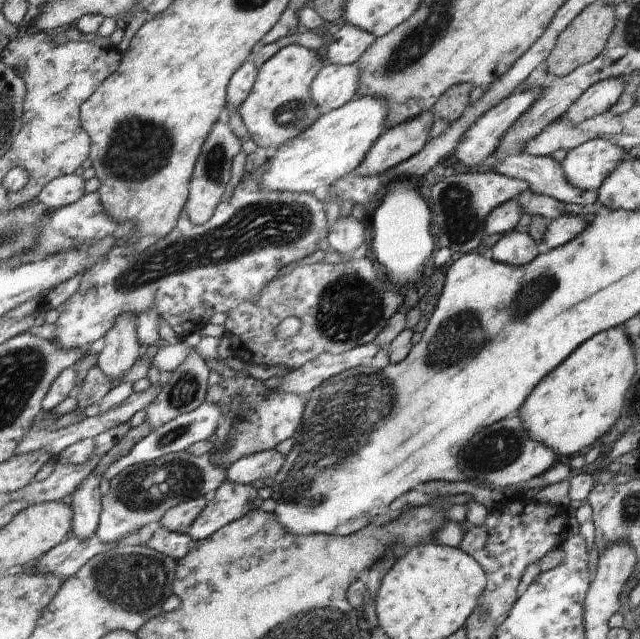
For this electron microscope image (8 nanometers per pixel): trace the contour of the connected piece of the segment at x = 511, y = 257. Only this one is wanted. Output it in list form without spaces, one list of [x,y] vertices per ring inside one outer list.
[[[515,229],[504,233],[491,248],[495,261],[511,266],[529,263],[529,260],[539,253],[537,245],[530,235]]]

